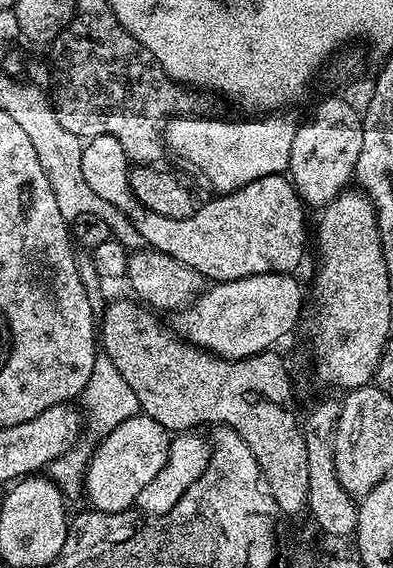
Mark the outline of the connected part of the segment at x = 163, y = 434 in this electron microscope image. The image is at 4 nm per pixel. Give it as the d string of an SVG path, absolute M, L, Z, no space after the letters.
M140 413L123 421L109 435L100 440L101 443L92 452L89 466L85 469L84 494L89 494L92 510L115 513L128 511L136 504L140 491L150 483L163 469L169 457L170 432L159 425L159 421L151 421L151 417Z

